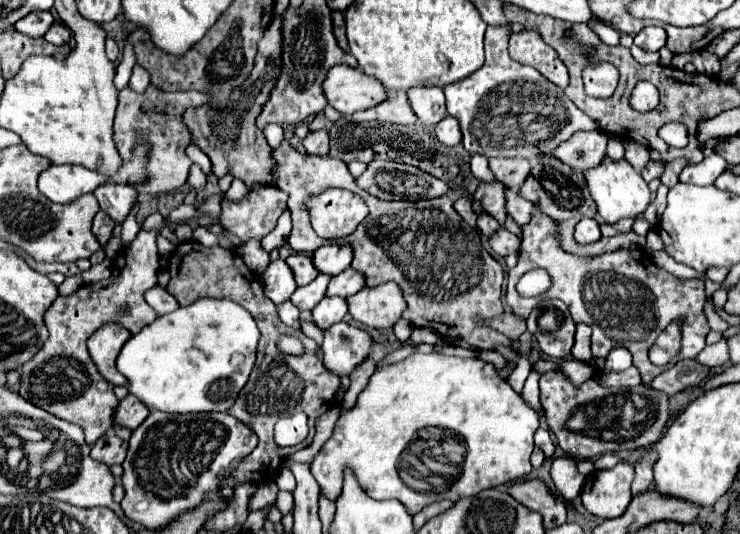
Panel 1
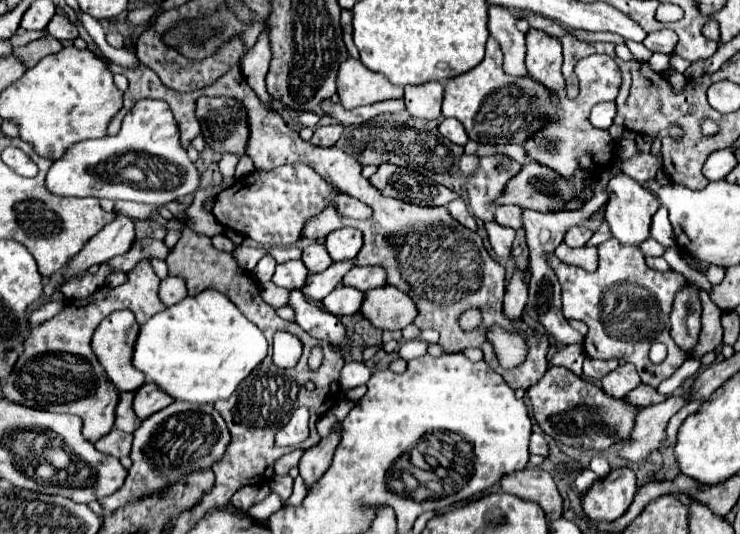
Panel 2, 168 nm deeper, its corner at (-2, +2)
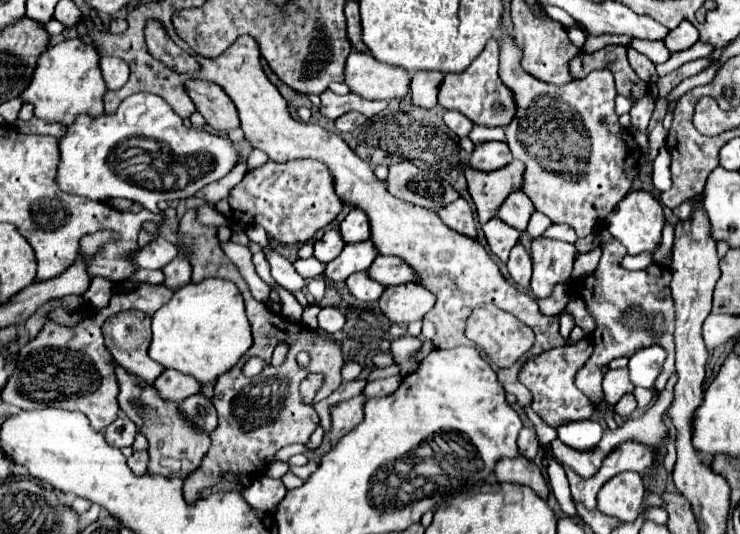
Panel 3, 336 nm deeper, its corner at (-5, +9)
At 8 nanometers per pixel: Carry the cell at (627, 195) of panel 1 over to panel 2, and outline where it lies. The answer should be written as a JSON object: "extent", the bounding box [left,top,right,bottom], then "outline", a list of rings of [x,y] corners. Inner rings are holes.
{"extent":[604,172,660,246],"outline":[[[624,172],[610,178],[606,192],[608,192],[608,202],[604,206],[604,218],[610,222],[610,230],[614,238],[618,238],[620,244],[630,244],[630,246],[644,242],[648,238],[650,220],[654,212],[660,208],[658,198],[650,190],[646,190],[642,184],[638,184],[634,178],[626,176]]]}

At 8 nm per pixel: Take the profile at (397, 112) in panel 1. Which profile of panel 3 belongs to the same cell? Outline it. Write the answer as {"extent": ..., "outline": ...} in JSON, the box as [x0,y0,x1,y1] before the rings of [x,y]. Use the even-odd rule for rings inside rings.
{"extent":[319,89,387,119],"outline":[[[329,89],[321,93],[321,105],[319,105],[319,113],[327,119],[337,119],[349,111],[359,111],[367,117],[377,115],[379,111],[383,111],[387,107],[387,101],[367,101],[363,97],[357,97],[355,93],[349,93],[345,97],[331,93]]]}

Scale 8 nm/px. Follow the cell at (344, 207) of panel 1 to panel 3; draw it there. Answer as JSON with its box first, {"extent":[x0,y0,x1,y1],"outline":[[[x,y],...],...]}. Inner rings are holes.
{"extent":[227,159,343,245],"outline":[[[295,159],[287,163],[273,163],[267,161],[263,167],[251,169],[239,185],[235,185],[227,197],[227,203],[231,207],[231,221],[243,223],[243,225],[261,225],[271,239],[285,245],[301,245],[309,241],[319,229],[329,225],[337,219],[343,205],[333,189],[333,175],[329,175],[327,165],[321,165],[321,161],[313,159]]]}

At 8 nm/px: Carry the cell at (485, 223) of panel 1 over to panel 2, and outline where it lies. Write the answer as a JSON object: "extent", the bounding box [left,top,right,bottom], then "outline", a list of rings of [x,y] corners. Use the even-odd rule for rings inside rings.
{"extent":[466,154,522,222],"outline":[[[502,154],[480,158],[480,168],[472,178],[466,180],[472,214],[482,222],[494,220],[498,198],[502,196],[506,184],[520,170],[522,170],[522,164]]]}

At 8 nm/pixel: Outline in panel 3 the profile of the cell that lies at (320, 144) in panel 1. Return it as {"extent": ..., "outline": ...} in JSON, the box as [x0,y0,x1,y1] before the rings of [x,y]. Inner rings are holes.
{"extent":[335,111,367,133],"outline":[[[349,111],[349,113],[345,113],[345,115],[341,115],[337,121],[335,121],[335,127],[337,127],[337,131],[341,131],[341,133],[349,133],[349,131],[355,131],[359,125],[363,125],[367,121],[367,117],[365,115],[361,115],[361,113],[357,113],[357,111]]]}

